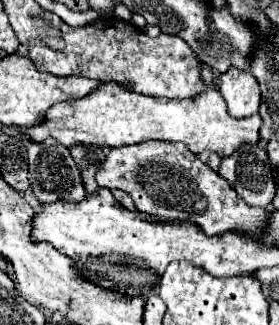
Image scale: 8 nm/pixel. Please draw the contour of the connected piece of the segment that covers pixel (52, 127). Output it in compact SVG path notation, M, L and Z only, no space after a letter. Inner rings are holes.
M203 66L201 74L203 80L207 82L207 92L203 92L197 98L165 100L121 90L121 86L117 86L115 82L99 84L97 90L93 90L83 98L67 100L49 108L41 124L31 128L17 128L17 132L37 144L43 144L47 138L55 138L65 148L77 144L117 148L127 144L139 144L141 140L167 140L167 142L183 142L193 154L211 150L217 152L219 156L233 154L237 146L243 142L257 144L261 116L255 114L243 120L231 118L219 88L211 80L211 68Z

